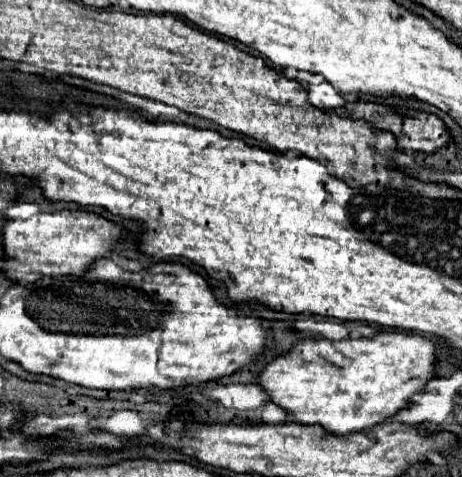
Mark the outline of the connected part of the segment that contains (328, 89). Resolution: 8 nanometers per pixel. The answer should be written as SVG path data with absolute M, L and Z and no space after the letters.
M321 82L317 86L309 86L309 104L325 110L325 108L339 108L345 104L345 100L333 90L333 86L329 86L327 82Z

